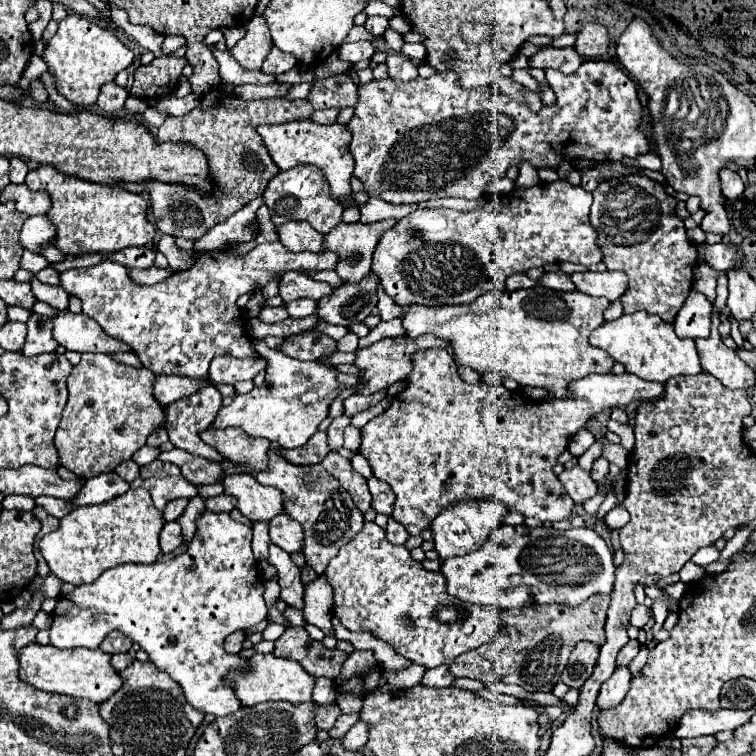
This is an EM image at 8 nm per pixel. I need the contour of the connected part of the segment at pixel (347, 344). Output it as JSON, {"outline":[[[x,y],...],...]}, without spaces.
{"outline":[[[348,332],[344,338],[338,340],[340,352],[356,352],[358,350],[358,336],[354,332]]]}

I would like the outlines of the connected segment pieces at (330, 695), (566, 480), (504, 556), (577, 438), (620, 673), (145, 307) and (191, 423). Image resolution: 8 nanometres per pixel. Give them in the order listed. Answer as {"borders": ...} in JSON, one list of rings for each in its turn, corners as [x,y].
{"borders":[[[[318,678],[314,688],[314,701],[320,705],[331,705],[335,701],[335,687],[332,680]]],[[[574,466],[574,468],[570,468],[570,470],[564,470],[564,472],[558,476],[558,480],[562,482],[564,490],[570,494],[570,498],[572,498],[576,504],[582,504],[586,498],[592,498],[592,496],[598,492],[596,484],[594,484],[592,478],[590,478],[590,472],[586,472],[586,470],[580,468],[580,466]]],[[[500,524],[484,542],[470,554],[448,558],[442,562],[442,572],[448,580],[448,594],[470,604],[492,604],[498,608],[524,608],[542,604],[566,604],[578,606],[592,594],[610,594],[614,586],[614,564],[612,552],[598,532],[592,528],[528,528],[528,526],[506,526]]],[[[582,428],[582,430],[578,430],[578,434],[574,434],[574,438],[568,442],[568,452],[578,458],[578,456],[584,454],[592,444],[594,444],[594,436],[592,436],[586,428]]],[[[618,668],[612,678],[608,678],[608,682],[602,684],[600,688],[600,694],[598,694],[598,700],[596,700],[596,706],[598,710],[610,710],[610,708],[616,708],[626,692],[628,692],[628,686],[630,686],[630,670],[628,668]]],[[[266,242],[258,244],[252,252],[248,252],[244,258],[238,258],[232,254],[236,246],[214,250],[214,252],[202,252],[196,260],[196,264],[190,270],[174,272],[166,280],[154,284],[154,286],[138,286],[130,280],[128,270],[106,258],[104,262],[90,266],[90,268],[70,268],[60,274],[60,286],[68,294],[76,294],[82,302],[82,312],[90,318],[94,318],[102,330],[132,346],[136,356],[144,362],[150,362],[148,368],[154,374],[178,374],[178,376],[190,376],[190,378],[204,378],[208,374],[208,364],[214,356],[232,354],[238,358],[256,358],[256,350],[252,348],[252,338],[246,336],[246,320],[244,312],[236,306],[236,300],[254,288],[254,286],[266,286],[268,278],[274,274],[284,274],[286,270],[334,270],[336,268],[336,254],[330,250],[326,252],[290,252],[280,242]]],[[[208,384],[204,386],[198,394],[192,394],[188,398],[182,398],[178,402],[172,402],[168,406],[168,424],[166,424],[166,430],[168,430],[168,436],[170,436],[170,442],[180,448],[180,450],[186,450],[194,456],[202,456],[202,458],[208,458],[208,460],[214,460],[214,462],[220,462],[222,456],[208,444],[204,444],[200,440],[200,432],[206,430],[206,426],[212,424],[212,418],[216,418],[218,410],[220,410],[220,404],[222,404],[222,396],[220,392],[214,388],[214,384]]]]}

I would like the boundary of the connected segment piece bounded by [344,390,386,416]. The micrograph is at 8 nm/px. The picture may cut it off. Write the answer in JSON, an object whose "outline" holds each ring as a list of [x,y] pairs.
{"outline":[[[380,390],[380,392],[370,394],[370,396],[368,396],[368,394],[352,394],[350,398],[344,400],[346,414],[348,414],[348,416],[356,416],[358,412],[362,412],[362,410],[366,410],[366,408],[378,404],[384,396],[386,396],[386,390]]]}

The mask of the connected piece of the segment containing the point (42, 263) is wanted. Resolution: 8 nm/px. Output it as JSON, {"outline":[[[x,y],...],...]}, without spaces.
{"outline":[[[24,252],[24,256],[22,256],[22,264],[20,264],[24,270],[28,270],[28,272],[32,272],[32,274],[36,274],[36,272],[40,272],[42,268],[46,268],[48,266],[48,262],[46,262],[46,258],[44,256],[36,256],[36,254],[32,254],[32,252]]]}

